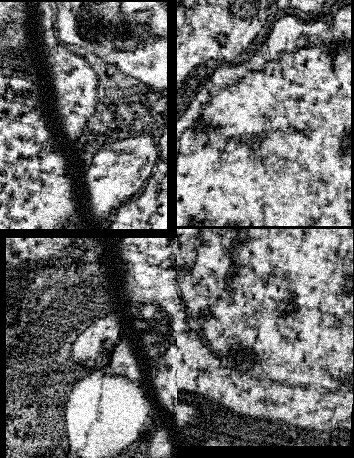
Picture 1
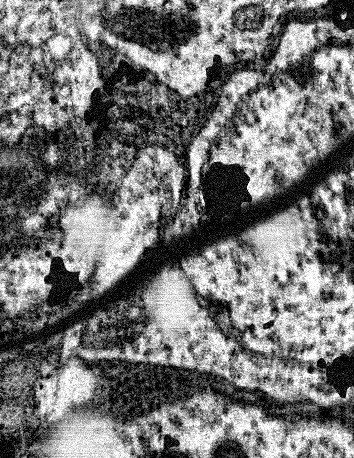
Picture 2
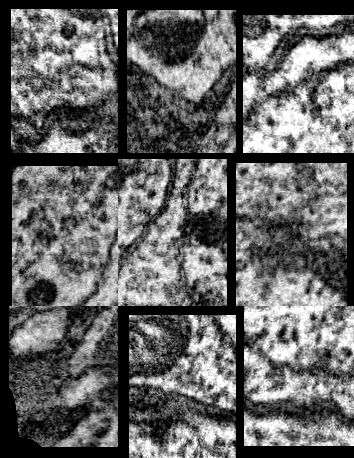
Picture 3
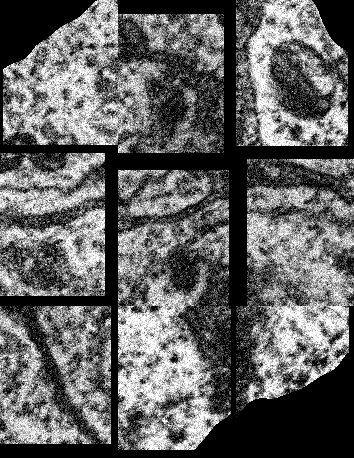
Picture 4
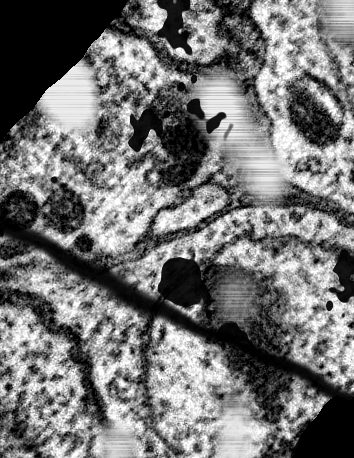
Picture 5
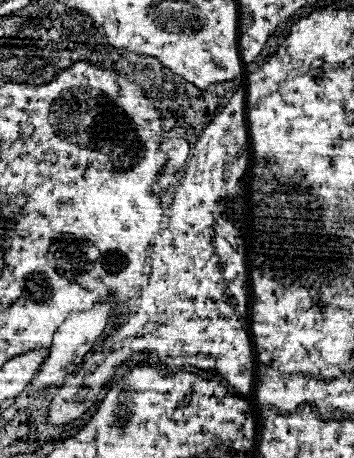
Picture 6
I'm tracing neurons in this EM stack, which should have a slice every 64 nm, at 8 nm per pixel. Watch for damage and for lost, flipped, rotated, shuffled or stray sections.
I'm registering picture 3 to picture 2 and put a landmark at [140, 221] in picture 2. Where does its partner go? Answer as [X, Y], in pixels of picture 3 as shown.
[128, 218]

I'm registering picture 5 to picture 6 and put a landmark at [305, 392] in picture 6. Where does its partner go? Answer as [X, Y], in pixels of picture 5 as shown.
[158, 456]

